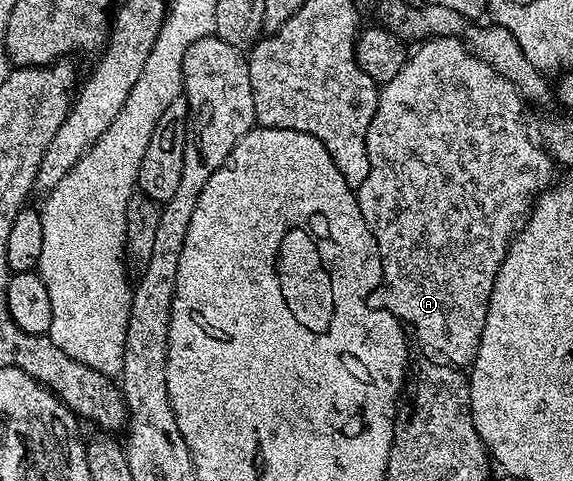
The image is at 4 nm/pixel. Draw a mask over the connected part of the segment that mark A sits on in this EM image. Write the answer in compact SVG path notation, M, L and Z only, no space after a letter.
M434 36L424 41L417 53L406 59L403 70L391 78L391 82L380 85L377 93L377 109L375 118L371 118L371 126L367 130L367 182L356 188L359 210L379 246L381 255L381 278L384 307L402 325L408 326L417 335L421 348L425 351L424 359L439 364L450 364L452 368L468 369L479 350L479 342L483 334L483 322L487 322L487 306L491 298L491 290L495 286L495 278L499 274L499 266L509 249L509 241L513 239L522 223L523 217L532 209L542 191L554 183L553 168L555 161L548 151L536 139L529 137L525 129L526 101L517 87L507 78L503 78L487 62L483 62L470 50L464 39L455 36Z

